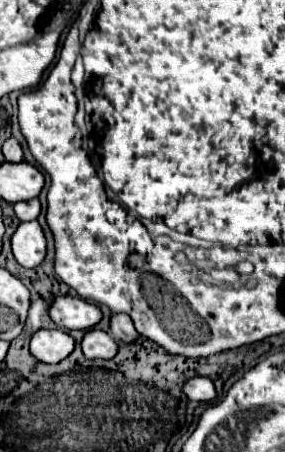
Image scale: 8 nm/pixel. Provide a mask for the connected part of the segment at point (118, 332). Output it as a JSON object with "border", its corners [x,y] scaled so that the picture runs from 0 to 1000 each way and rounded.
{"border":[[[393,695],[386,708],[386,739],[435,761],[463,761],[484,752],[484,735],[470,726],[470,712],[442,695]]]}

